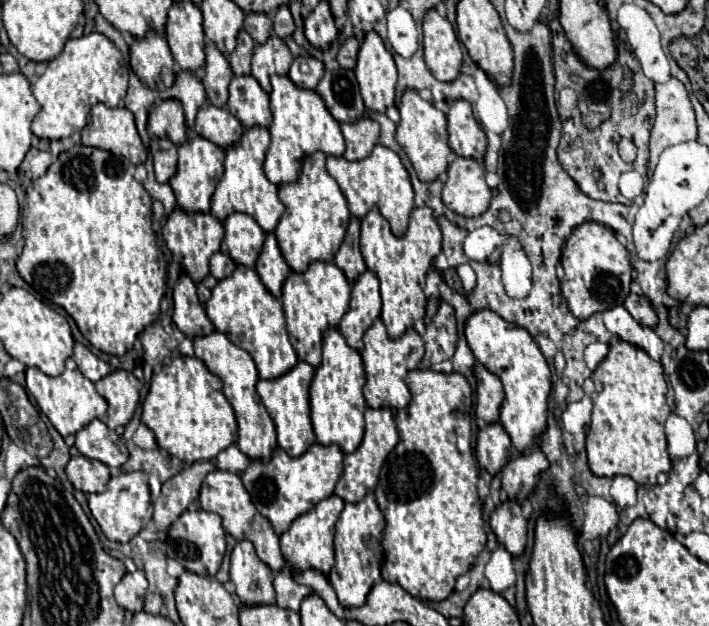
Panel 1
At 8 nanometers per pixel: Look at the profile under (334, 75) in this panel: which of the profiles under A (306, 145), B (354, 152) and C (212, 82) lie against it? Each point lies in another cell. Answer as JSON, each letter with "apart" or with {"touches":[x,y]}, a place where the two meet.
{"A":{"touches":[326,106]},"B":{"touches":[353,121]},"C":"apart"}

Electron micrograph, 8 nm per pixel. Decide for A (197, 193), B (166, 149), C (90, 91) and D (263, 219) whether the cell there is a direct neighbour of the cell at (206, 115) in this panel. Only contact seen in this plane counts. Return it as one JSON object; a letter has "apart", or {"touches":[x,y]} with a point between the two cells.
{"A":{"touches":[209,140]},"B":"apart","C":"apart","D":{"touches":[238,140]}}

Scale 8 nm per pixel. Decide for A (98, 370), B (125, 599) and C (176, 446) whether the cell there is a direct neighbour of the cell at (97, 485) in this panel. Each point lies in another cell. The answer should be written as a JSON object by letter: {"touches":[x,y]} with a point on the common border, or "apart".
{"A":"apart","B":"apart","C":"apart"}

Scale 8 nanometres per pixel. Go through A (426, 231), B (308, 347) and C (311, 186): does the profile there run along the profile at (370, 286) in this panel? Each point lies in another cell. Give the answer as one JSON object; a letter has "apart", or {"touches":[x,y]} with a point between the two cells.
{"A":{"touches":[379,289]},"B":{"touches":[348,305]},"C":"apart"}

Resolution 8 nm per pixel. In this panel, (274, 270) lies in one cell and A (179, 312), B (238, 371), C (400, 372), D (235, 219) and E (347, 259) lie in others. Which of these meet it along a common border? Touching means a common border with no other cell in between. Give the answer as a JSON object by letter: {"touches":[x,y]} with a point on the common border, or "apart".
{"A":"apart","B":"apart","C":"apart","D":{"touches":[260,250]},"E":"apart"}

